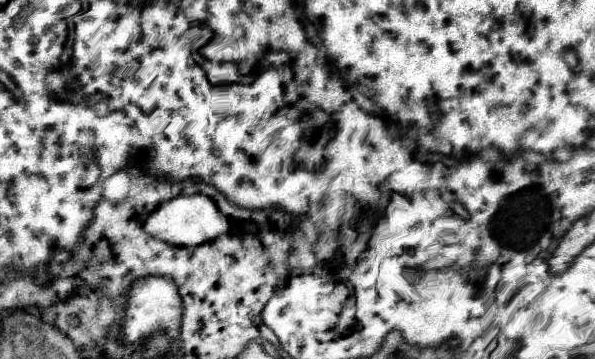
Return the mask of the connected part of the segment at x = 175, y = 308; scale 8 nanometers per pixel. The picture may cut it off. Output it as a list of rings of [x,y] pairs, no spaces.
[[[164,277],[138,279],[132,283],[132,289],[130,289],[122,337],[128,343],[136,343],[138,339],[150,335],[156,329],[166,329],[168,337],[172,341],[176,341],[178,331],[180,331],[180,319],[182,319],[182,301],[180,301],[180,295],[178,295],[174,281],[164,279]]]

